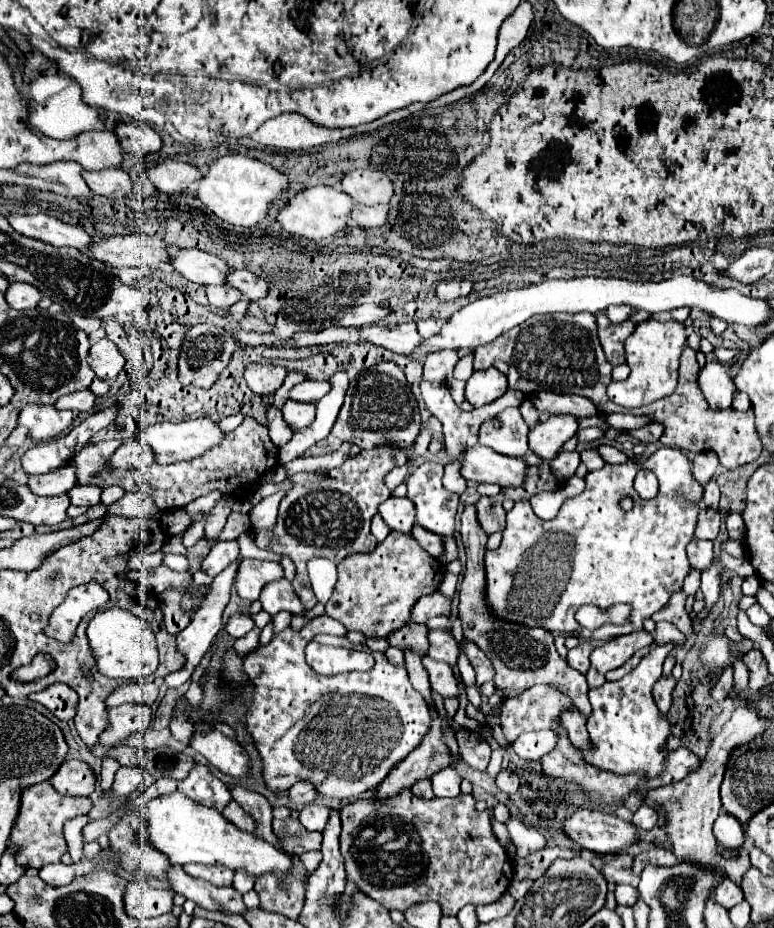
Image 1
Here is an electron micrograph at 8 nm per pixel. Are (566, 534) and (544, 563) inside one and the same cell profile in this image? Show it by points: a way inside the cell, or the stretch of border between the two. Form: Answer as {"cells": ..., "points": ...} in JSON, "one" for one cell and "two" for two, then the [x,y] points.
{"cells":"one","points":[[551,539]]}

